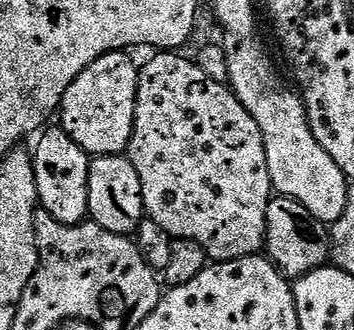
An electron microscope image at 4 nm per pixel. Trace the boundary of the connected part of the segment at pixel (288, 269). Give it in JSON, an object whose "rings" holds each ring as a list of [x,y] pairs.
{"rings":[[[274,197],[269,200],[267,209],[264,250],[268,258],[285,274],[286,279],[296,281],[330,262],[331,231],[326,224],[311,217],[311,213],[307,213],[307,209],[299,205],[299,201]]]}

